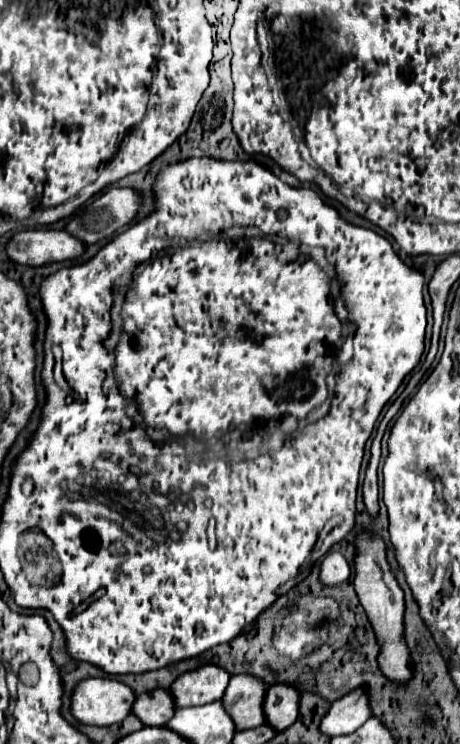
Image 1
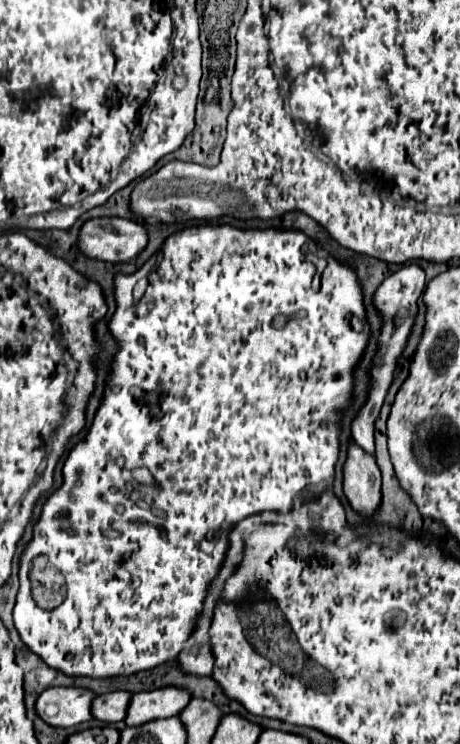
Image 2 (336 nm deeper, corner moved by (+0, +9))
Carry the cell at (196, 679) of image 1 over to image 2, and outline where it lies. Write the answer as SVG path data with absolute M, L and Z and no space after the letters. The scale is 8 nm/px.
M173 686L133 694L129 700L129 712L125 716L125 724L137 726L149 720L177 716L189 704L189 700L191 700L189 692Z

